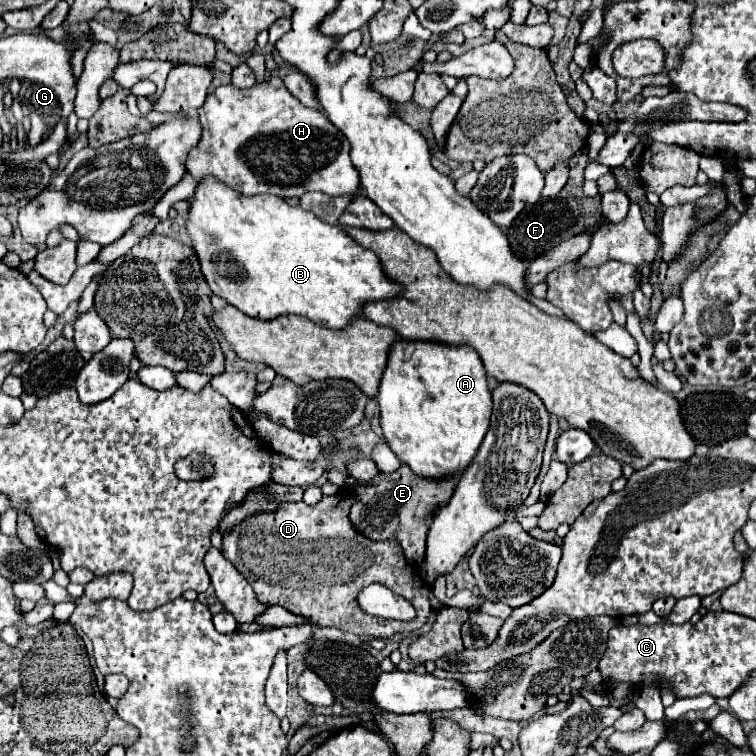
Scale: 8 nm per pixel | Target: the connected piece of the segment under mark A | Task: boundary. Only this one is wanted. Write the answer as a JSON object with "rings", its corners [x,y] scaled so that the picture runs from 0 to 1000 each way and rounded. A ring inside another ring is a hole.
{"rings":[[[526,451],[516,464],[503,517],[503,565],[524,604],[561,634],[606,631],[627,607],[651,546],[643,491],[624,459]]]}

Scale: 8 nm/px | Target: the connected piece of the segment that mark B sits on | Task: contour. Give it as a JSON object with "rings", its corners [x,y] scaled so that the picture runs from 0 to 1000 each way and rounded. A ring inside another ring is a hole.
{"rings":[[[270,237],[251,269],[251,290],[246,303],[254,313],[254,327],[265,343],[267,361],[283,390],[299,396],[323,417],[344,425],[357,425],[370,417],[399,417],[410,425],[452,435],[474,411],[492,398],[511,398],[532,390],[526,374],[511,366],[503,343],[495,332],[479,327],[450,298],[434,298],[415,287],[413,279],[402,279],[397,271],[386,274],[365,258],[312,258],[312,253],[296,247],[286,237]]]}

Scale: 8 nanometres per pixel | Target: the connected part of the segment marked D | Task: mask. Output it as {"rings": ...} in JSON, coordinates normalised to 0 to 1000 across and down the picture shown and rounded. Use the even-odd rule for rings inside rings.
{"rings":[[[450,649],[442,657],[423,660],[418,668],[405,668],[402,663],[370,665],[370,671],[365,676],[328,681],[320,692],[310,694],[294,710],[294,731],[328,766],[328,771],[333,774],[339,792],[344,798],[373,800],[386,811],[410,816],[421,827],[450,829],[455,835],[471,837],[476,843],[500,843],[500,845],[516,845],[524,837],[548,835],[548,832],[558,829],[571,808],[569,792],[566,792],[569,774],[561,771],[561,766],[556,763],[550,750],[540,747],[540,742],[532,731],[532,724],[521,713],[495,718],[495,716],[484,713],[481,708],[476,708],[460,687],[463,668],[466,668],[466,655],[460,649]],[[495,769],[503,769],[511,776],[516,776],[521,784],[526,784],[537,792],[545,792],[545,800],[553,811],[550,819],[513,821],[513,819],[503,819],[503,816],[492,816],[492,813],[481,811],[471,798],[471,787],[479,776],[484,776]]]}

